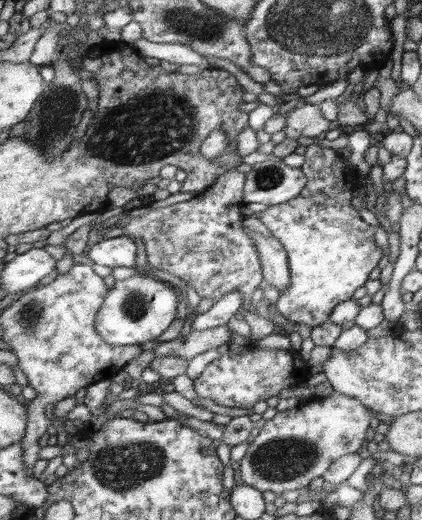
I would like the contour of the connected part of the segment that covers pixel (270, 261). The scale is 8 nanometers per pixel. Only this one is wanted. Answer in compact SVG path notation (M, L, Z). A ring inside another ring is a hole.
M245 226L245 233L256 242L258 253L264 264L265 283L277 291L285 291L291 285L288 255L283 245L275 237L267 238Z

